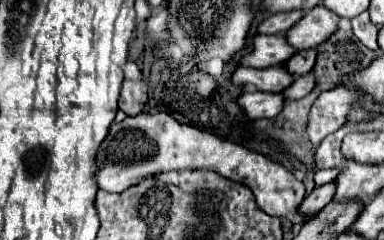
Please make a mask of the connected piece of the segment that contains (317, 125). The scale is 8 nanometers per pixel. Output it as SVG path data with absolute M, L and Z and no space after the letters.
M345 87L323 91L317 97L313 109L309 111L309 123L307 123L307 133L315 147L319 145L321 139L325 139L329 133L337 131L345 123L349 103L357 103L357 93L347 91Z

